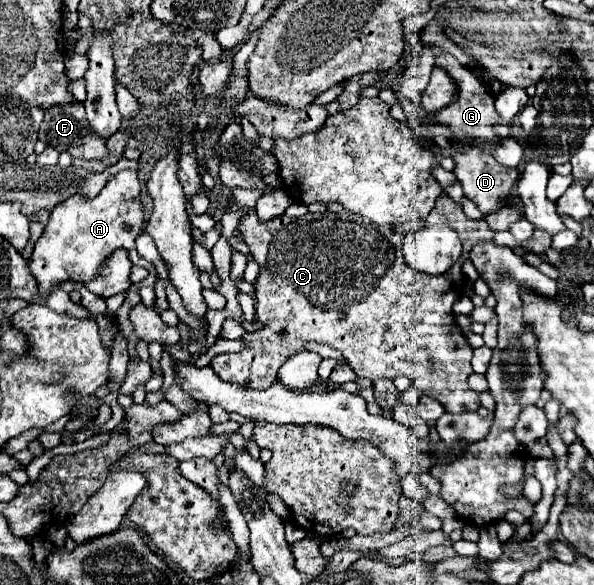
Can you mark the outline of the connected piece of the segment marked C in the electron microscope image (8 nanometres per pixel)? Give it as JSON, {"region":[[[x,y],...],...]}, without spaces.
{"region":[[[252,210],[240,220],[238,230],[244,234],[252,258],[260,264],[254,296],[256,316],[260,312],[262,328],[242,338],[246,350],[212,358],[212,368],[224,382],[234,382],[252,390],[270,388],[284,360],[306,350],[306,342],[318,342],[340,350],[358,378],[394,380],[396,376],[408,376],[416,388],[442,402],[450,414],[476,412],[480,408],[478,392],[472,392],[466,382],[472,374],[472,348],[452,312],[458,300],[458,288],[442,288],[436,284],[438,280],[434,276],[408,268],[402,254],[402,224],[378,226],[346,210],[340,214],[308,212],[300,218],[282,214],[270,222],[258,222]]]}

